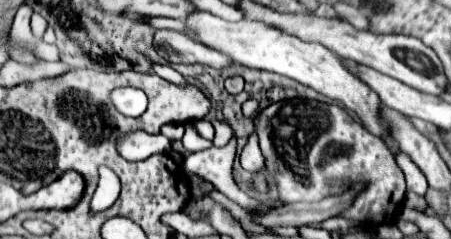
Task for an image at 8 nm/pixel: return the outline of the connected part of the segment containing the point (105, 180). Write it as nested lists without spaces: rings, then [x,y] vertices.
[[[108,167],[99,168],[99,181],[92,199],[92,211],[104,211],[108,209],[116,199],[121,190],[120,179],[116,173],[112,173]]]

